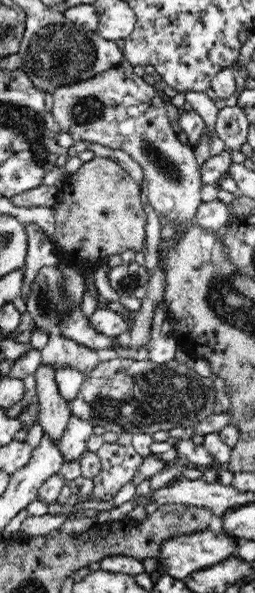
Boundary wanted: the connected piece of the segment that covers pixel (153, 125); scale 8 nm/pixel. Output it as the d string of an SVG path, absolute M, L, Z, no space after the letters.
M124 59L119 66L103 71L96 77L70 85L58 86L52 92L53 118L63 132L67 132L76 139L128 152L143 169L143 176L148 181L148 201L160 218L194 224L196 210L202 203L200 187L203 184L200 165L194 157L194 148L189 143L182 144L179 141L168 120L165 101L154 87L147 84L140 76L136 76L133 68L134 66Z

